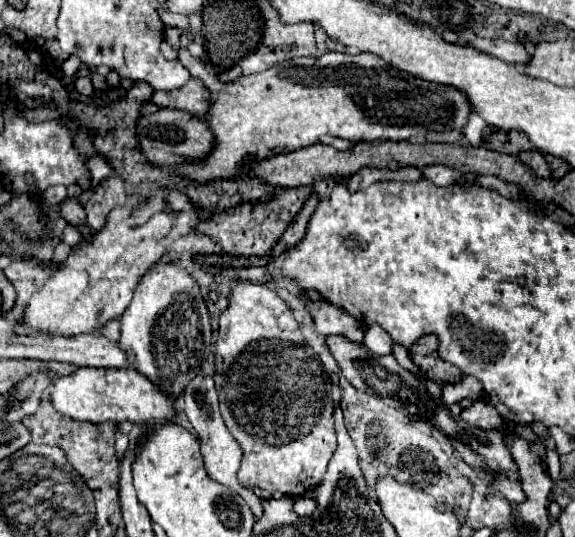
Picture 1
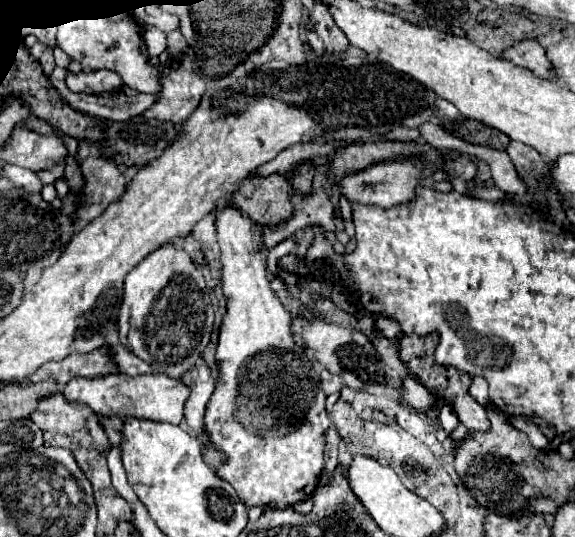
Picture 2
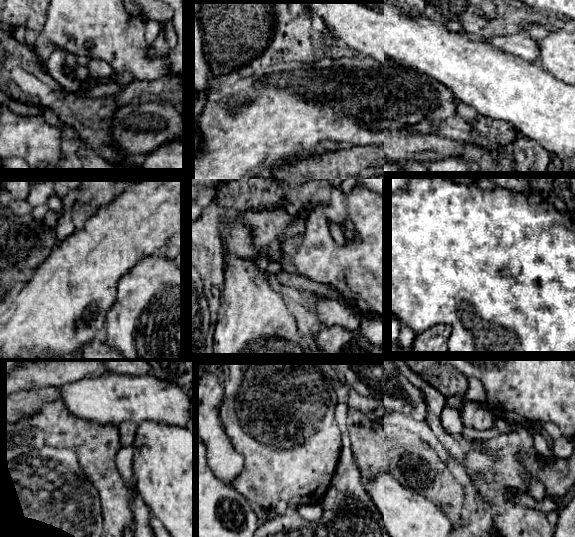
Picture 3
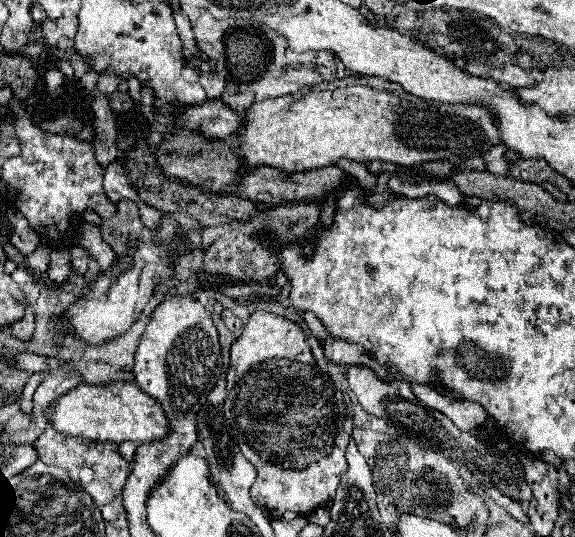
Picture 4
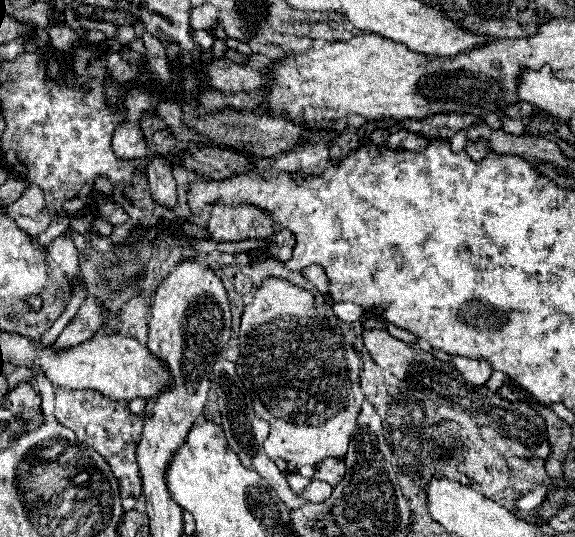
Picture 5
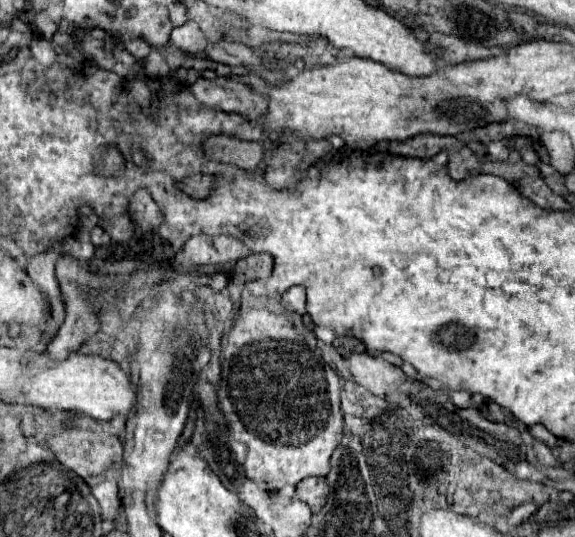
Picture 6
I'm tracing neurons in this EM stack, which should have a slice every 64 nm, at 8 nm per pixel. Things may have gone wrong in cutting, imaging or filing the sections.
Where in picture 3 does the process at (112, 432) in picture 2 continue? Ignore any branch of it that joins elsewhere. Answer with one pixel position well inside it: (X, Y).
(126, 430)

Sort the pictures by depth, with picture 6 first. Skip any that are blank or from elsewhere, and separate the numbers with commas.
6, 5, 4, 1, 3, 2

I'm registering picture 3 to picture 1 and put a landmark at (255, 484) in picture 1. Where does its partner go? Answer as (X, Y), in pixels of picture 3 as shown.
(262, 490)

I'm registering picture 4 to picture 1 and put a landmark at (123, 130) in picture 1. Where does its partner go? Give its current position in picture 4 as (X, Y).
(137, 150)

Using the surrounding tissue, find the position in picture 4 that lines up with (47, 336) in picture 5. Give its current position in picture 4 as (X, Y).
(38, 375)

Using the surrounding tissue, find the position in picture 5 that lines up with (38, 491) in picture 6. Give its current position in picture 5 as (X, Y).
(58, 470)

